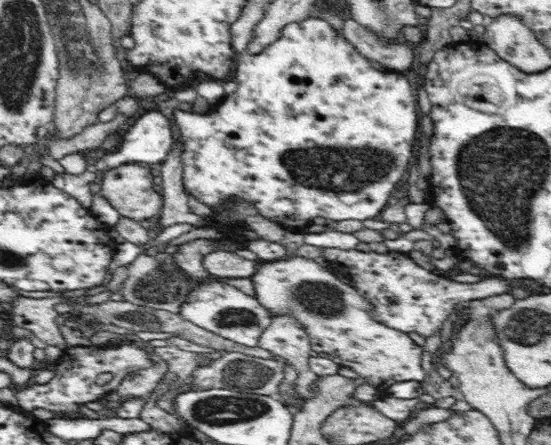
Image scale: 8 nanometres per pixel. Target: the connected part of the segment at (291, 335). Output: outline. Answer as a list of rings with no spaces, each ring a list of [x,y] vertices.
[[[291,314],[272,316],[270,326],[264,329],[260,337],[259,346],[282,356],[294,367],[298,374],[295,387],[304,400],[315,398],[311,387],[320,377],[308,367],[311,342],[302,325]]]

